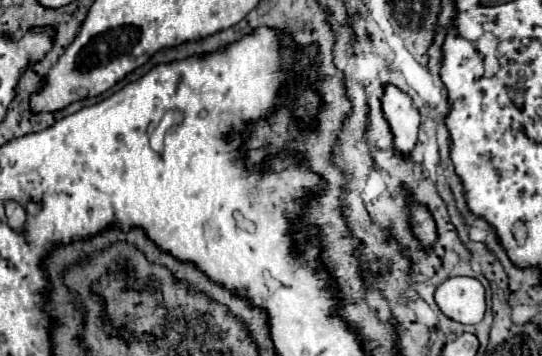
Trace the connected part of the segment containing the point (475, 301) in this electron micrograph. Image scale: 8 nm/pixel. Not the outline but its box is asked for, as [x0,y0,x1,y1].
[435,277,487,325]

